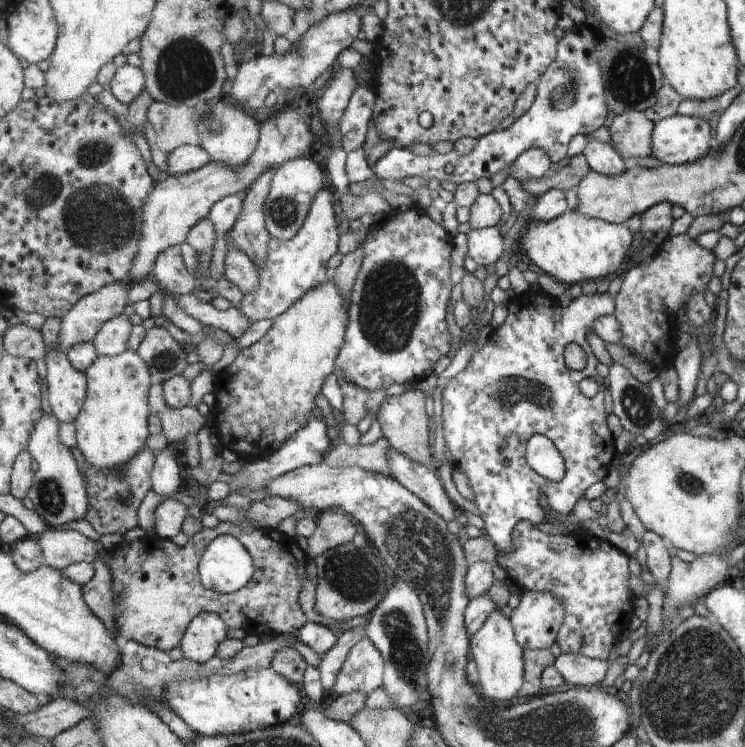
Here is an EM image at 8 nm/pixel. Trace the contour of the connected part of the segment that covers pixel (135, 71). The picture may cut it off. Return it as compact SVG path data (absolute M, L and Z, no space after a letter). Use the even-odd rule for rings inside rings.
M126 64L118 69L110 86L111 92L121 102L132 104L147 89L147 76L143 67Z

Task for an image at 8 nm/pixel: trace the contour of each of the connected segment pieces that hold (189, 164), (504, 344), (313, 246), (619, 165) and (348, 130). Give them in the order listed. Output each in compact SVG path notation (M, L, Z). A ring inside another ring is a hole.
M182 145L168 154L171 176L200 170L212 161L212 155L202 145Z
M530 288L524 293L515 296L510 300L507 306L508 315L504 324L497 329L494 329L493 332L488 335L487 344L484 344L484 346L478 350L474 358L472 358L472 361L467 364L467 367L459 372L456 377L452 378L444 388L444 392L442 392L443 410L441 418L444 426L445 446L448 446L450 452L452 452L451 459L454 462L454 466L462 470L464 474L468 476L468 480L470 480L470 484L475 492L474 502L476 506L478 506L478 510L480 510L480 517L484 520L486 536L495 544L496 550L509 552L510 547L513 545L513 530L520 522L522 522L522 520L528 520L532 525L538 524L539 522L547 522L546 517L548 515L546 514L546 508L542 508L540 505L540 494L542 494L542 492L544 492L544 496L546 496L548 508L552 510L552 514L570 514L572 508L576 506L576 502L584 496L584 492L586 492L593 484L600 482L600 480L604 480L604 476L606 476L606 472L608 472L608 460L614 460L614 450L616 450L616 446L614 446L612 432L610 432L610 428L608 428L608 424L606 424L606 410L604 410L604 390L606 390L606 387L600 376L598 376L598 372L596 372L596 356L592 354L592 350L590 350L588 342L586 342L586 332L588 332L588 328L592 328L598 317L601 317L602 315L613 315L615 312L614 297L607 292L580 295L573 298L569 306L562 308L562 306L556 306L548 296L544 296L544 292ZM572 342L578 344L578 346L586 352L587 356L585 368L578 372L572 372L572 370L564 364L564 348L566 348L568 344L572 344ZM584 378L594 378L599 384L599 391L592 398L586 397L580 391L580 381L584 380ZM534 435L548 437L560 451L565 462L565 475L562 477L562 480L559 480L558 482L548 480L547 478L540 476L527 463L525 453L526 443L528 442L528 439Z
M321 188L316 200L309 210L308 220L304 222L300 232L290 241L271 238L269 254L263 267L256 267L260 273L260 287L252 294L244 294L239 308L251 323L264 318L274 318L292 308L310 289L328 281L326 278L326 262L339 251L338 232L336 232L336 212L332 192Z
M591 138L589 141L583 142L579 149L582 150L582 154L587 158L589 167L596 172L616 176L627 170L622 157L608 143Z
M358 86L353 90L338 126L341 147L346 154L362 148L366 140L366 131L373 115L375 95L365 88L367 87Z

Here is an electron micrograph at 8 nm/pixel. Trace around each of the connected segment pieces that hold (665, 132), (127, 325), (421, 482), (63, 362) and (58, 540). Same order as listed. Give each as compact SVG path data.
M676 113L656 122L651 156L662 165L693 163L710 152L713 140L706 119Z
M120 315L105 324L105 328L95 338L100 356L118 356L130 348L132 328L137 321L133 316Z
M392 448L389 449L388 458L392 478L397 479L409 491L413 491L446 522L454 520L455 504L449 499L440 477L435 472L424 465L416 464Z
M50 350L45 360L48 364L48 399L51 408L63 423L75 423L85 409L89 378L74 366L69 354L64 351Z
M52 527L40 535L39 540L45 550L48 564L61 571L65 571L70 565L81 563L82 561L92 563L97 555L104 556L104 551L99 542L73 529L57 530Z

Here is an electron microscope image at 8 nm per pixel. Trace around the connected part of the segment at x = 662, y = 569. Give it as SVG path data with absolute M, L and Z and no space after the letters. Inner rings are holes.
M654 531L644 532L643 544L646 548L647 567L658 585L667 583L671 573L671 557L668 553L668 544Z

